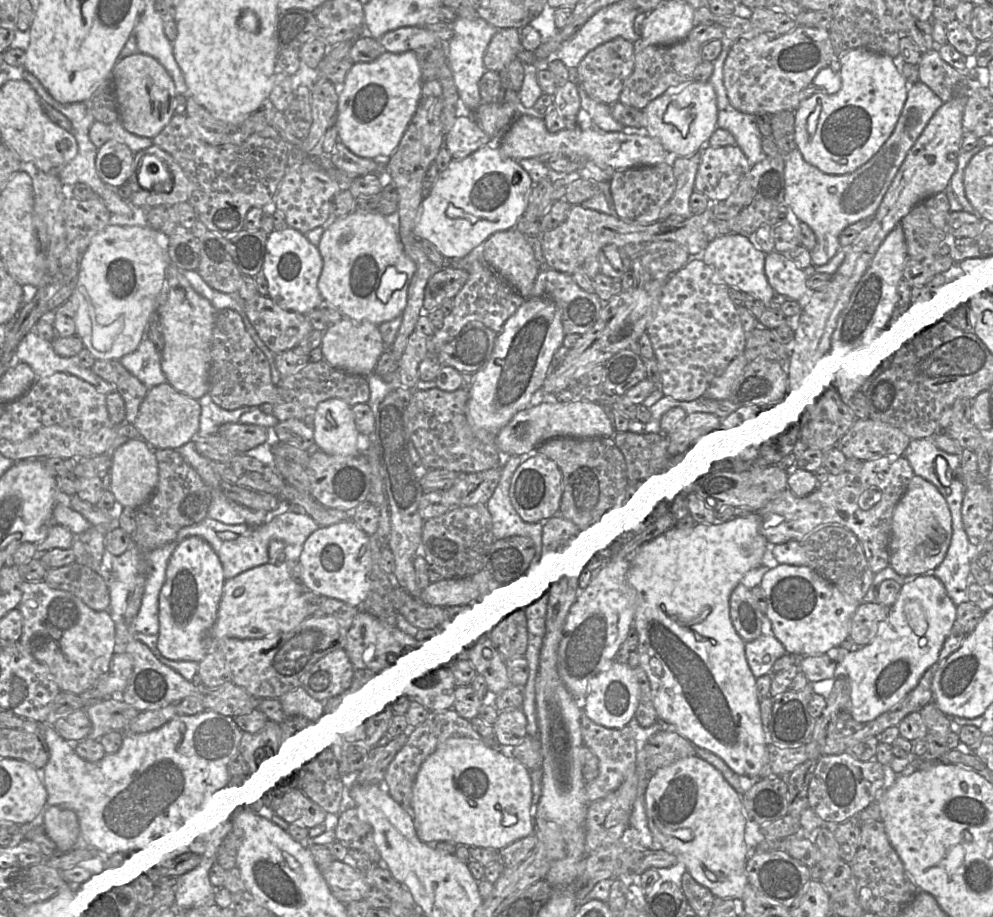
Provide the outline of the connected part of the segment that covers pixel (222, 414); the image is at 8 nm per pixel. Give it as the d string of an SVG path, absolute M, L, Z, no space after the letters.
M209 393L199 400L201 408L198 435L200 437L216 434L219 428L225 424L240 423L243 413L250 411L250 407L242 407L236 410L225 410L214 403Z

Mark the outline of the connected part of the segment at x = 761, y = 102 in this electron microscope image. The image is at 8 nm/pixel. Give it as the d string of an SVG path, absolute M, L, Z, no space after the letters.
M797 24L796 27L789 33L779 36L769 36L765 33L759 34L748 34L747 36L742 36L737 41L731 43L730 51L727 55L724 70L723 70L723 77L724 77L724 86L727 92L727 96L729 99L730 104L738 111L742 113L752 114L754 116L757 115L773 115L781 111L792 111L795 112L799 107L800 103L816 93L816 87L814 85L814 79L816 75L824 68L830 67L835 72L840 72L840 62L839 57L836 55L831 40L829 36L829 29L826 28L818 28L813 26L805 26Z

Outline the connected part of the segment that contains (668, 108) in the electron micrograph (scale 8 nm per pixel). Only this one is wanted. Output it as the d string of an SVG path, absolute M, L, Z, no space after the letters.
M692 80L689 83L669 89L651 101L643 109L645 126L643 131L658 139L675 158L690 156L702 151L717 128L718 107L715 90L710 81Z

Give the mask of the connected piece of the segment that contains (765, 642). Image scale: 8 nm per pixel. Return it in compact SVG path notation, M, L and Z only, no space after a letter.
M773 634L761 635L745 643L746 659L756 679L769 673L775 661L786 653L782 643Z

